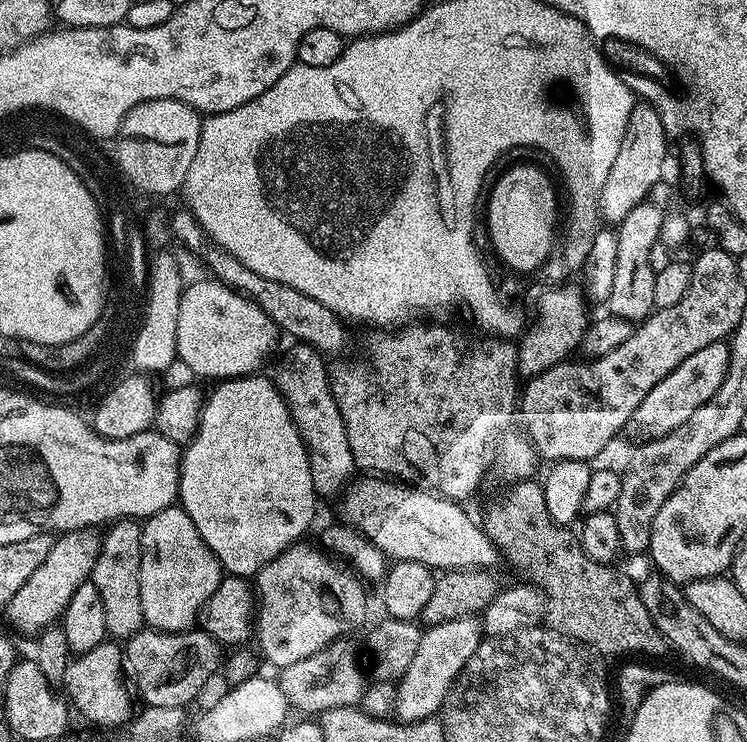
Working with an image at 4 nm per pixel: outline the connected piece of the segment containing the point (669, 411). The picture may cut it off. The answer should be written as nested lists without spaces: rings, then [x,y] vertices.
[[[724,342],[705,346],[703,350],[698,350],[698,354],[690,354],[682,366],[666,374],[666,378],[662,378],[662,382],[658,382],[658,386],[654,386],[646,398],[642,398],[638,410],[630,414],[623,435],[629,436],[633,445],[639,445],[670,434],[719,390],[728,374],[728,360],[729,345]]]

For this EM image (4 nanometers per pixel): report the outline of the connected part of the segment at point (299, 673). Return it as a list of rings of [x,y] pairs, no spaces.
[[[351,639],[335,640],[330,646],[318,650],[318,654],[310,654],[310,658],[302,658],[302,662],[294,662],[294,666],[279,669],[278,683],[282,694],[288,699],[289,709],[300,711],[300,714],[319,714],[330,708],[350,708],[359,705],[360,696],[366,687],[366,676],[360,673],[360,664],[356,661],[356,648]]]

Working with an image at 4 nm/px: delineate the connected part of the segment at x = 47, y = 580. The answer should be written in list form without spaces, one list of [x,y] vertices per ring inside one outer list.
[[[95,527],[79,528],[57,535],[42,566],[38,566],[38,570],[34,570],[34,574],[26,578],[22,590],[18,590],[18,594],[14,594],[8,604],[6,615],[9,622],[18,631],[32,632],[31,634],[38,634],[43,628],[53,627],[63,617],[70,598],[74,598],[74,590],[89,583],[94,562],[100,553],[101,539],[101,533]]]

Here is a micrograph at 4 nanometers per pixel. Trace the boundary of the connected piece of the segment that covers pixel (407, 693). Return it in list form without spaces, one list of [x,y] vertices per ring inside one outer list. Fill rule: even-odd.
[[[472,618],[425,627],[420,633],[418,651],[415,652],[410,666],[406,666],[406,674],[402,674],[402,678],[396,684],[395,719],[411,722],[435,717],[443,709],[444,699],[452,689],[452,683],[466,666],[470,654],[478,650],[481,639],[481,627]]]

